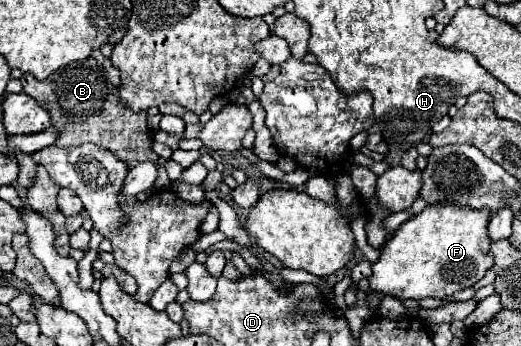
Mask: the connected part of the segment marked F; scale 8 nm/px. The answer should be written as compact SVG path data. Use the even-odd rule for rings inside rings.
M428 205L422 213L410 217L384 241L378 251L378 261L372 263L370 289L380 295L406 299L450 297L462 289L472 287L492 267L490 243L486 225L488 211L456 207L456 205Z

